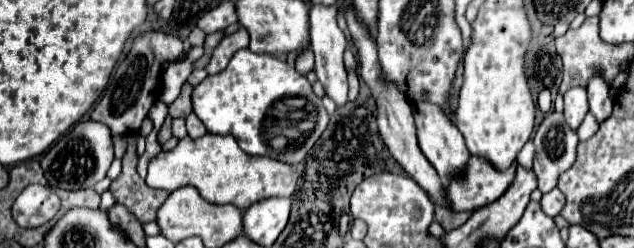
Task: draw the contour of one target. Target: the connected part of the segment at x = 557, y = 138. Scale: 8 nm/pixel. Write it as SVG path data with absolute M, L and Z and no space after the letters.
M550 111L534 135L534 145L534 173L538 179L538 189L548 193L556 187L558 177L576 161L578 137L576 131L566 127L564 113Z

